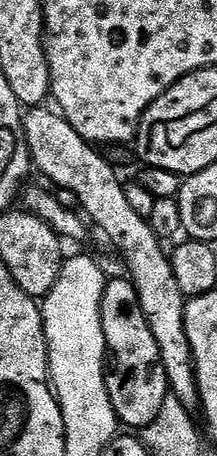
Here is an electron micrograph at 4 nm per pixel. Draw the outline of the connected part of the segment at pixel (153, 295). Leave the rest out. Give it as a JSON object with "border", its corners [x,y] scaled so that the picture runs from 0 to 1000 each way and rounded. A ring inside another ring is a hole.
{"border":[[[152,235],[134,239],[115,248],[111,257],[111,296],[124,300],[124,320],[143,329],[152,366],[180,377],[180,373],[226,393],[212,393],[235,406],[258,404],[267,410],[332,421],[364,439],[378,456],[373,463],[401,474],[401,480],[438,496],[438,491],[479,509],[484,518],[562,553],[581,579],[590,583],[590,592],[581,592],[590,607],[604,612],[613,623],[622,623],[622,636],[636,640],[636,654],[654,664],[654,680],[673,691],[677,708],[691,711],[691,724],[710,732],[714,746],[728,748],[733,770],[747,774],[747,794],[751,805],[765,807],[770,833],[779,842],[779,853],[788,866],[825,877],[825,884],[839,886],[862,901],[885,904],[889,908],[917,906],[926,901],[926,868],[922,853],[908,846],[908,825],[903,825],[903,803],[889,798],[889,772],[876,763],[871,737],[857,735],[853,719],[853,667],[857,656],[848,651],[843,640],[834,640],[834,632],[820,629],[820,614],[802,607],[802,592],[793,583],[788,568],[770,557],[765,548],[751,548],[751,533],[742,524],[724,520],[714,509],[705,509],[705,500],[696,500],[687,485],[645,474],[636,465],[604,454],[604,445],[590,445],[585,432],[576,425],[576,401],[567,395],[558,397],[539,377],[525,373],[521,364],[470,342],[461,342],[438,329],[447,329],[419,314],[406,314],[387,300],[350,285],[332,274],[318,272],[290,259],[290,252],[267,248],[263,243],[221,241],[226,235]]]}

